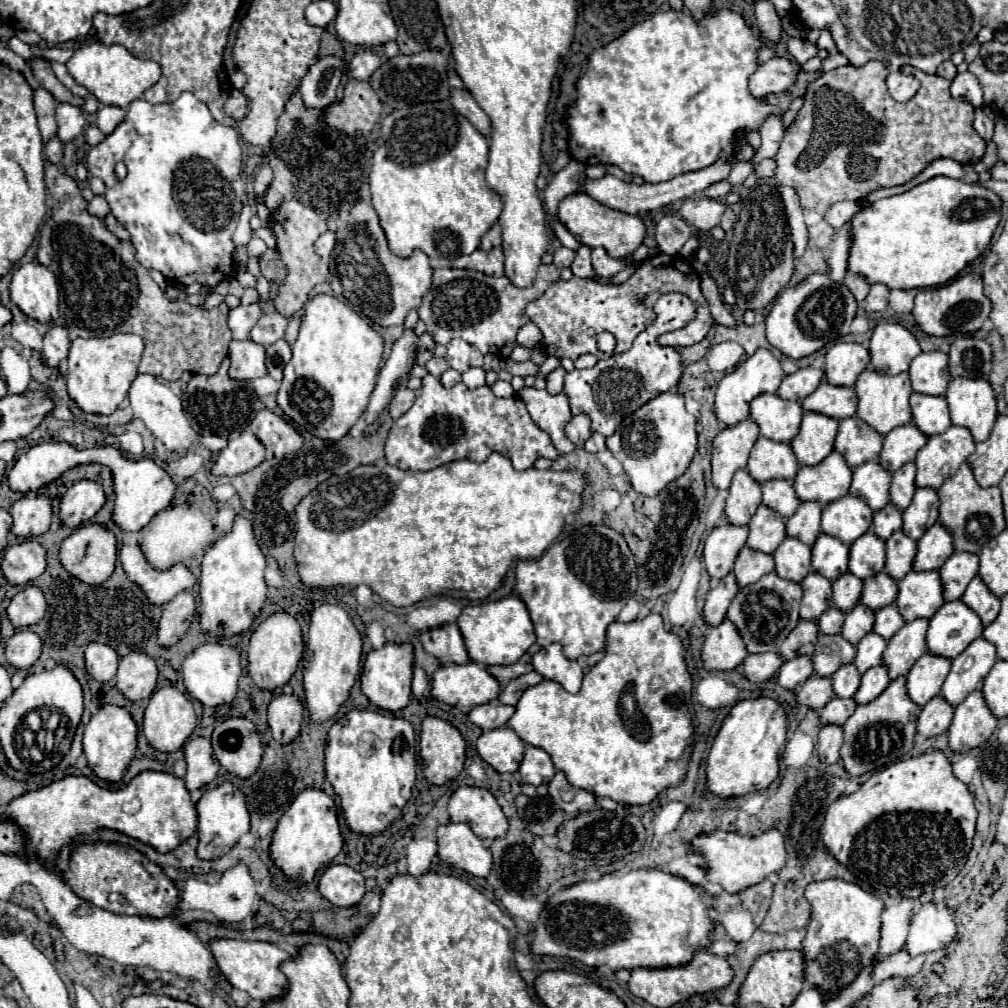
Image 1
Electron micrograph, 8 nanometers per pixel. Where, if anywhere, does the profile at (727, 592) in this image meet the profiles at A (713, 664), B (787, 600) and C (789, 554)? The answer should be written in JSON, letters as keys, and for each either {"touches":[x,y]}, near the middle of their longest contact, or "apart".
{"A":{"touches":[716,625]},"B":{"touches":[730,603]},"C":"apart"}

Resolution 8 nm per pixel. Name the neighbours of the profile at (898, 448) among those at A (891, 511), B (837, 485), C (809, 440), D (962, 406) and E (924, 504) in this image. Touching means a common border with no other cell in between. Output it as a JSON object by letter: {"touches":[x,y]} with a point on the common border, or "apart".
{"A":"apart","B":"apart","C":"apart","D":"apart","E":"apart"}

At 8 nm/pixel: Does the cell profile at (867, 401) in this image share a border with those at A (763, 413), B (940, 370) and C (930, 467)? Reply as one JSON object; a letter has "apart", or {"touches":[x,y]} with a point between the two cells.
{"A":"apart","B":{"touches":[909,381]},"C":"apart"}

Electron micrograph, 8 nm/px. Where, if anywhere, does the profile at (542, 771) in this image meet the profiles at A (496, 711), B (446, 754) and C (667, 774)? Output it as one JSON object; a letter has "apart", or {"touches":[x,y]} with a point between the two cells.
{"A":"apart","B":"apart","C":{"touches":[547,753]}}

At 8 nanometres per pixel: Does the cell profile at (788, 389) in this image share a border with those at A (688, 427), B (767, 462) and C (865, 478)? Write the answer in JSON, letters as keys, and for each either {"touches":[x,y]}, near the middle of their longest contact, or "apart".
{"A":"apart","B":"apart","C":"apart"}

